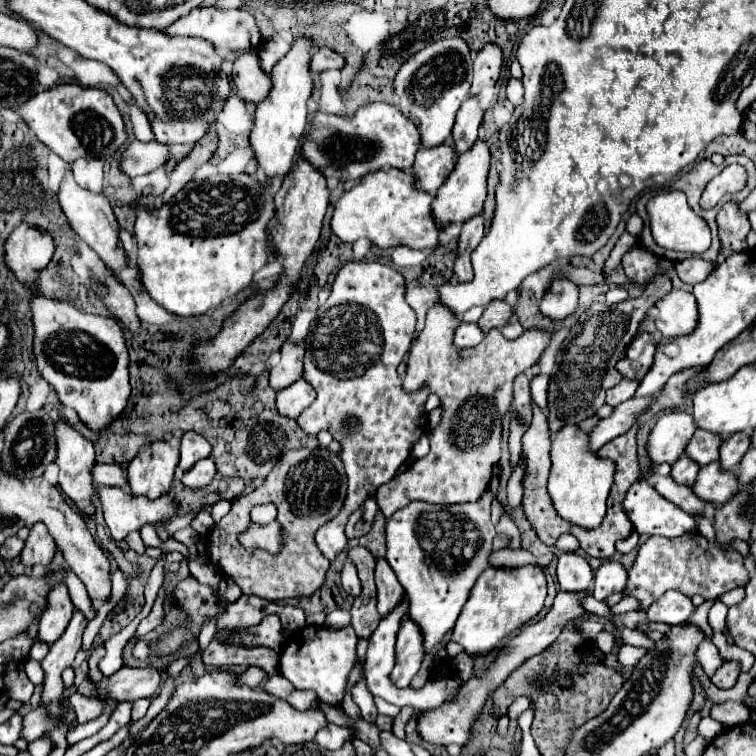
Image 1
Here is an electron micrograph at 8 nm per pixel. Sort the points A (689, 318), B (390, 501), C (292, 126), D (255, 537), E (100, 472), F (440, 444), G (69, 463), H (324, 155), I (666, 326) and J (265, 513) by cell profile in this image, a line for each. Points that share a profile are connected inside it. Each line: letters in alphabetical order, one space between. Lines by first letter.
A I
B F
C
D
E
G
H
J

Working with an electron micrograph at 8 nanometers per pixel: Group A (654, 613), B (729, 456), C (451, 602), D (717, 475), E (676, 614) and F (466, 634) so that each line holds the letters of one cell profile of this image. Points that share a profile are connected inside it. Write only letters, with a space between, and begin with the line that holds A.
A E
B
C
D
F

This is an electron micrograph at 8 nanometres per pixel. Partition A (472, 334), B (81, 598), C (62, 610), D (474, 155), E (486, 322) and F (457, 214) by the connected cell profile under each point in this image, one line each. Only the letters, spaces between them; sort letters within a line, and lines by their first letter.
A
B
C
D F
E

